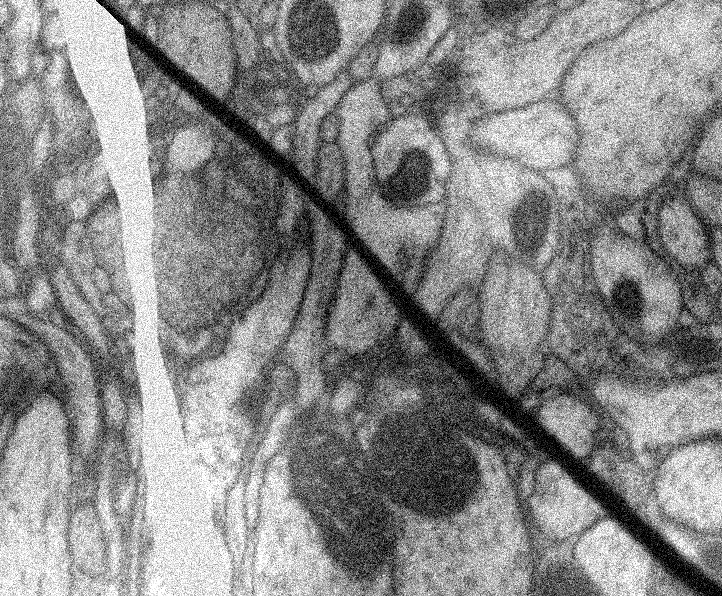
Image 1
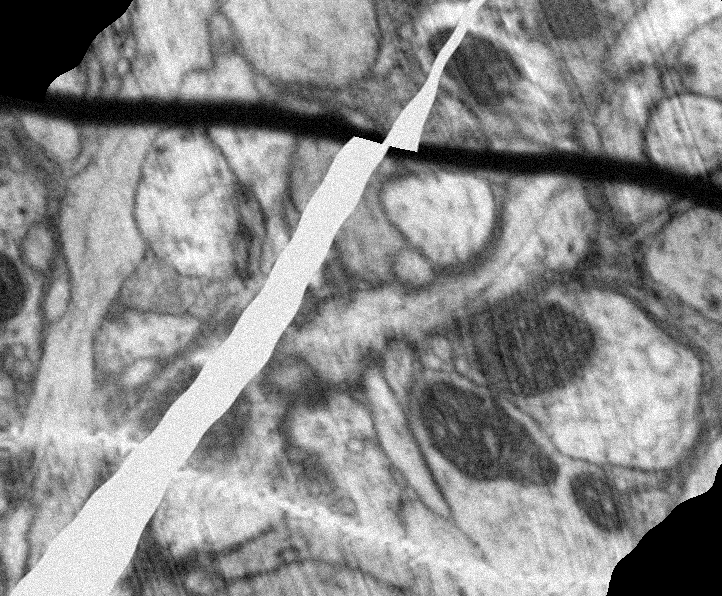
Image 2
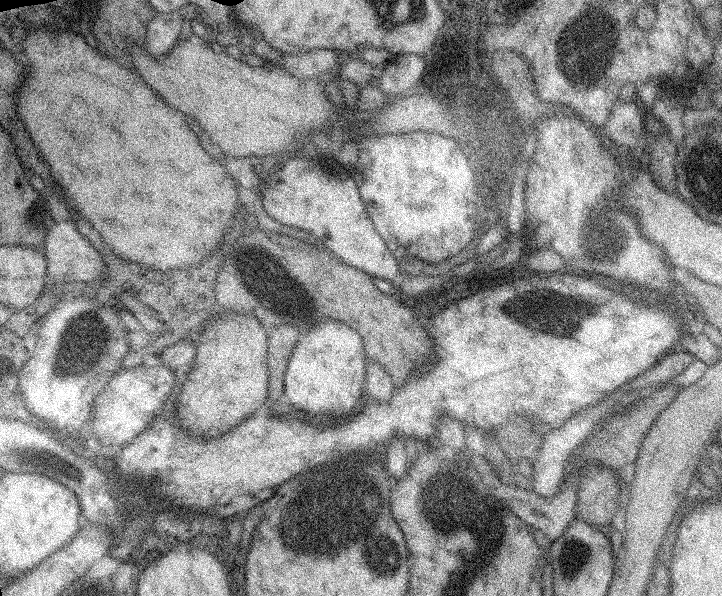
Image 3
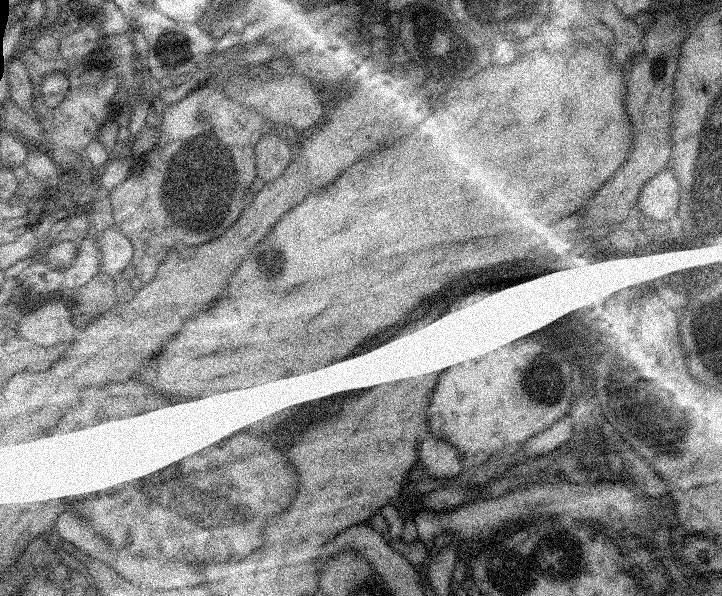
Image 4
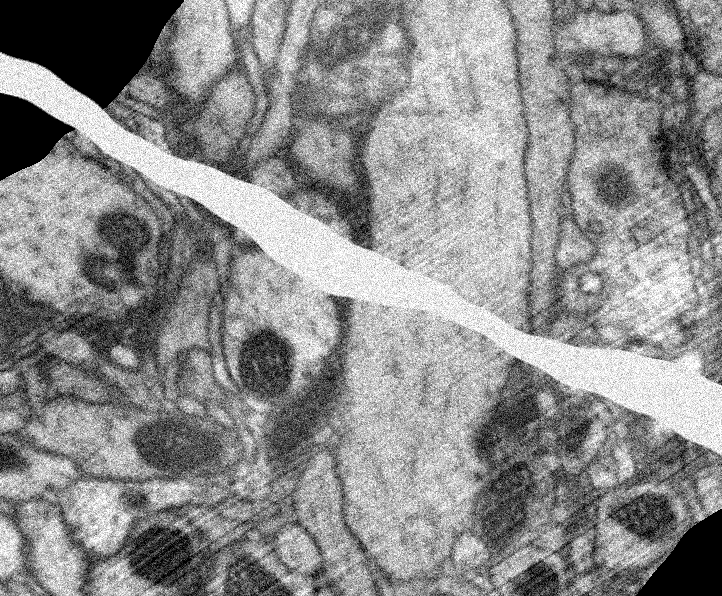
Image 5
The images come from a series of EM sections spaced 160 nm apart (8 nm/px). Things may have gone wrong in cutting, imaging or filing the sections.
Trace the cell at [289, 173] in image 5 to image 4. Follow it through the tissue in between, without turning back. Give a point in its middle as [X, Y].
[439, 460]

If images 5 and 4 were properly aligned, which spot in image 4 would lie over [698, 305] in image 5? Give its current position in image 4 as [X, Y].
[246, 34]

